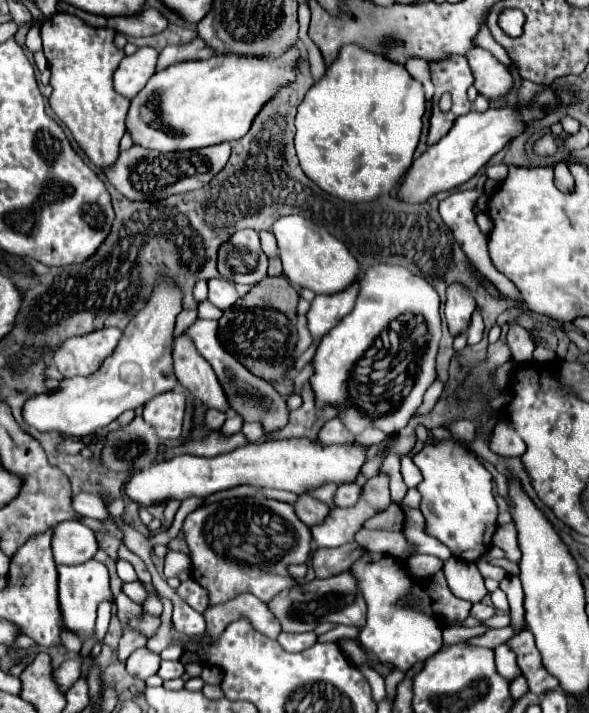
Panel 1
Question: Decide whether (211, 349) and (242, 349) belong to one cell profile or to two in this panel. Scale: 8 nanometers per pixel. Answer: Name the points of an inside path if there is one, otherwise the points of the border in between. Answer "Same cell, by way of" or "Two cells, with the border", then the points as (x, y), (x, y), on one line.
Two cells, with the border (219, 321), (218, 338), (222, 346), (232, 356), (235, 356), (241, 362), (241, 365), (251, 370), (252, 374), (271, 382), (282, 396), (287, 397)

